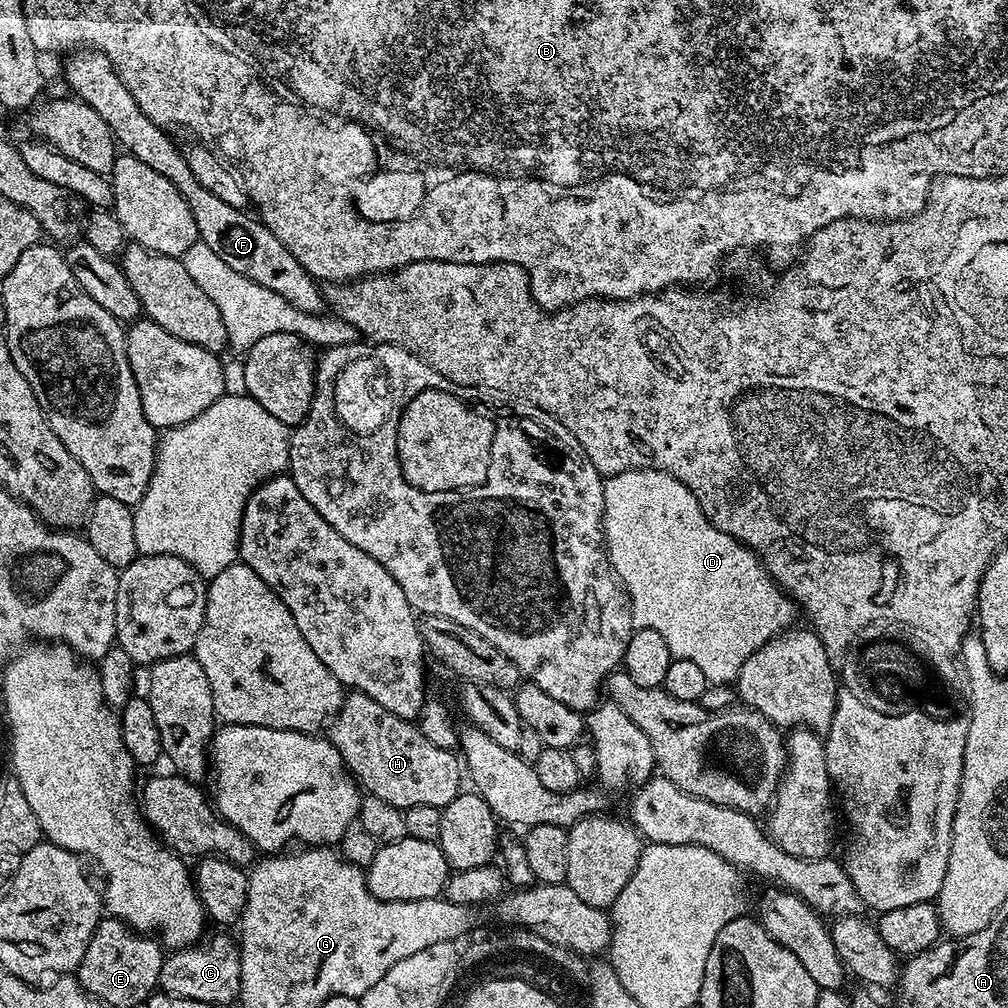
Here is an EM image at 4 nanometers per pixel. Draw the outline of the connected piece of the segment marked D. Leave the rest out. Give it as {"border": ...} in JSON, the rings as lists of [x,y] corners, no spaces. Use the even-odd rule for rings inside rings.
{"border":[[[651,466],[631,468],[620,472],[617,476],[609,476],[604,480],[604,543],[608,549],[608,563],[612,565],[612,571],[616,579],[624,585],[628,594],[628,602],[632,605],[632,623],[636,628],[649,628],[658,630],[666,646],[670,646],[670,654],[677,660],[695,662],[706,674],[709,684],[728,684],[735,681],[737,672],[740,671],[742,662],[750,658],[754,650],[758,650],[767,640],[779,636],[781,632],[793,627],[792,620],[798,616],[798,608],[791,596],[787,595],[783,588],[773,580],[772,575],[764,569],[760,563],[760,557],[747,548],[745,544],[739,544],[733,536],[718,530],[708,520],[708,515],[702,510],[698,498],[689,490],[682,481],[668,472],[661,472],[660,469]]]}

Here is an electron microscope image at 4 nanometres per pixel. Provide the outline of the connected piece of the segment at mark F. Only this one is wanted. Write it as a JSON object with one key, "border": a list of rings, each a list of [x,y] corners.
{"border":[[[84,50],[81,56],[72,54],[67,57],[68,60],[64,64],[64,80],[72,87],[71,95],[75,99],[81,100],[84,104],[89,104],[94,110],[98,110],[98,114],[102,114],[102,122],[106,122],[106,126],[112,132],[112,138],[117,145],[127,155],[138,158],[138,162],[146,162],[146,166],[150,166],[150,170],[158,170],[158,174],[162,174],[162,178],[166,178],[176,187],[178,192],[182,194],[182,198],[186,198],[186,204],[190,206],[190,214],[194,214],[194,226],[198,240],[210,246],[223,262],[226,262],[230,269],[237,274],[242,274],[243,278],[248,278],[258,286],[264,286],[268,290],[280,294],[291,306],[296,306],[298,310],[308,313],[323,313],[326,308],[326,296],[320,288],[317,281],[311,274],[303,268],[298,262],[298,258],[294,258],[294,254],[290,254],[282,242],[278,242],[278,238],[265,224],[261,224],[255,215],[247,216],[249,213],[243,208],[235,208],[234,206],[226,206],[226,202],[222,202],[222,198],[218,198],[215,194],[210,194],[210,190],[206,190],[206,186],[202,186],[202,182],[198,182],[198,178],[194,178],[194,170],[190,170],[190,166],[186,162],[182,148],[179,148],[174,141],[168,137],[169,133],[161,128],[159,124],[155,124],[150,118],[146,118],[146,114],[142,114],[142,106],[138,106],[138,102],[134,102],[134,94],[130,94],[130,90],[126,90],[126,86],[122,82],[119,72],[110,62],[110,58],[106,58],[104,52],[95,50]]]}

